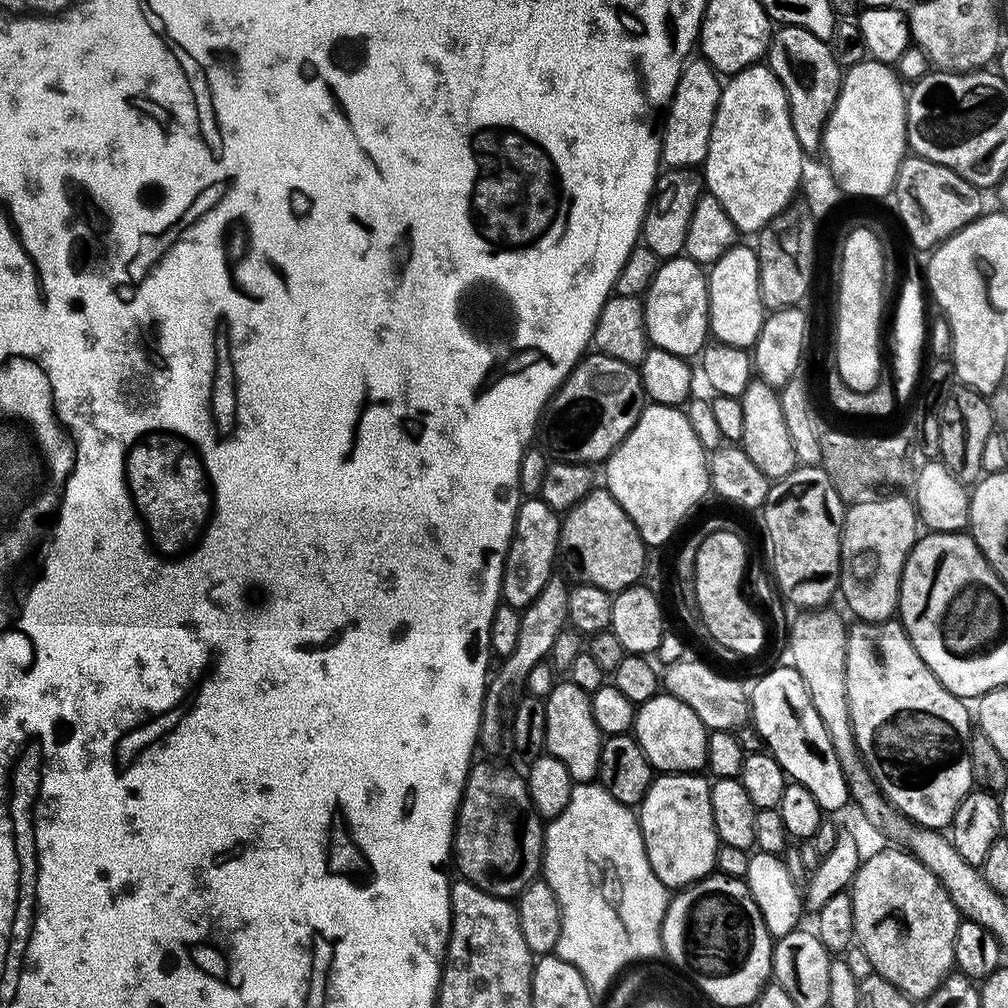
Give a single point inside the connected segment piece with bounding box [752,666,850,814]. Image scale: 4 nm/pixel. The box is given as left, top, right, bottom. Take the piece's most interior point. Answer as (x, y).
(783, 713)

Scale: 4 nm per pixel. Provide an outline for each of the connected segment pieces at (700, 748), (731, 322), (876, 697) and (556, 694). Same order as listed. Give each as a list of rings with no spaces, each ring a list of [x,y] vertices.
[[[657,694],[636,709],[634,735],[657,773],[699,773],[708,762],[708,734],[702,718],[673,696]]]
[[[737,246],[731,248],[718,262],[714,262],[706,272],[710,314],[708,326],[711,335],[719,343],[751,349],[764,325],[766,309],[759,286],[759,262],[755,247]]]
[[[890,619],[879,622],[856,622],[853,625],[848,628],[848,641],[846,642],[845,650],[845,672],[846,698],[848,699],[848,710],[850,712],[852,729],[856,732],[856,745],[859,746],[862,758],[866,762],[866,766],[870,770],[872,777],[876,779],[876,785],[880,787],[884,796],[887,797],[888,801],[903,816],[908,817],[909,820],[913,820],[916,824],[921,824],[923,828],[947,829],[954,818],[954,810],[958,810],[960,803],[968,797],[968,793],[973,791],[974,788],[968,746],[965,737],[960,737],[959,726],[952,721],[956,716],[956,711],[962,708],[962,702],[957,696],[950,694],[950,690],[946,690],[946,686],[942,686],[942,682],[938,682],[938,678],[934,678],[934,674],[928,669],[926,662],[922,662],[922,658],[918,658],[918,650],[914,650],[910,638],[904,633],[903,624],[897,622],[895,619]]]
[[[558,682],[550,690],[544,700],[546,714],[546,742],[547,755],[558,758],[566,770],[570,770],[570,778],[576,784],[587,784],[595,781],[600,774],[600,746],[602,733],[598,722],[594,722],[592,713],[592,698],[577,684]]]

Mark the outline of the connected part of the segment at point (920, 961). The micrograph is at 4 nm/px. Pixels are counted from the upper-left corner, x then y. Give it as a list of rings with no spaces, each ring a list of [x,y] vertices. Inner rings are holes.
[[[887,846],[880,853],[875,854],[874,858],[861,863],[859,870],[856,872],[856,877],[852,879],[850,895],[852,898],[852,917],[854,918],[854,926],[852,927],[854,940],[859,949],[865,951],[867,957],[870,958],[874,972],[888,980],[905,995],[911,997],[913,1001],[924,1001],[934,990],[934,986],[938,986],[938,982],[942,982],[942,978],[946,978],[949,972],[953,971],[956,962],[954,958],[954,938],[958,934],[958,926],[962,917],[960,911],[954,906],[954,902],[948,897],[948,892],[938,882],[938,878],[930,870],[926,870],[926,866],[922,866],[922,862],[918,862],[910,851],[900,846]]]

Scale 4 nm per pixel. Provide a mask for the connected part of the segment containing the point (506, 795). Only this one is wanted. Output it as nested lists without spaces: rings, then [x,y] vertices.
[[[480,762],[473,763],[468,774],[468,779],[464,782],[464,793],[460,799],[460,811],[456,814],[456,831],[452,838],[454,864],[456,860],[456,868],[460,871],[458,873],[463,879],[468,880],[474,886],[494,896],[507,898],[519,897],[520,891],[541,875],[544,862],[544,830],[545,825],[542,823],[541,817],[536,815],[536,810],[532,806],[532,799],[528,793],[528,785],[521,773],[519,776],[518,773],[511,772],[508,768],[495,768],[492,764],[480,764]]]

